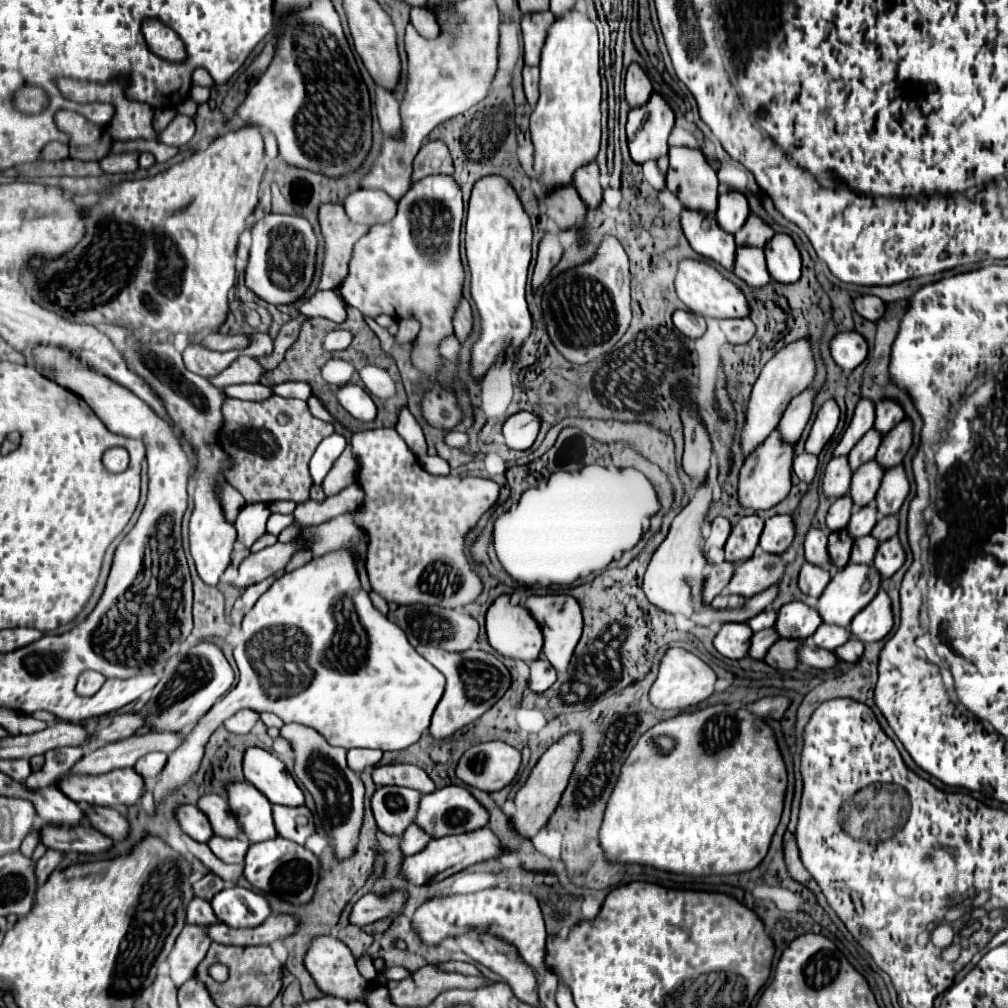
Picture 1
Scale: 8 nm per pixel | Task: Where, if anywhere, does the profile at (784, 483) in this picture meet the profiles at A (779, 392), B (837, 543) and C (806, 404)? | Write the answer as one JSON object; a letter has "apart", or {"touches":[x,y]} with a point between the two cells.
{"A":{"touches":[762,441]},"B":"apart","C":{"touches":[782,437]}}

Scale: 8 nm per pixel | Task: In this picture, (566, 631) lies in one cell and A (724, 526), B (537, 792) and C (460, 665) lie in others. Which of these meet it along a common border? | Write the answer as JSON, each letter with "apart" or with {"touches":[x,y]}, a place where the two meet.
{"A":"apart","B":"apart","C":"apart"}

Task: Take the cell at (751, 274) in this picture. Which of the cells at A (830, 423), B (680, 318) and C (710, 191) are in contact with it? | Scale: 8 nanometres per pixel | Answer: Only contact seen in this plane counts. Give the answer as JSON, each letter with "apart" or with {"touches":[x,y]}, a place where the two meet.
{"A":"apart","B":"apart","C":"apart"}

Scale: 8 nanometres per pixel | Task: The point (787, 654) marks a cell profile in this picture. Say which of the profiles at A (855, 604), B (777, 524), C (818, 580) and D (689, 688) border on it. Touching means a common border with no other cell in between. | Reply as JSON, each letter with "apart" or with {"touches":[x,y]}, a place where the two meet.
{"A":"apart","B":"apart","C":"apart","D":"apart"}

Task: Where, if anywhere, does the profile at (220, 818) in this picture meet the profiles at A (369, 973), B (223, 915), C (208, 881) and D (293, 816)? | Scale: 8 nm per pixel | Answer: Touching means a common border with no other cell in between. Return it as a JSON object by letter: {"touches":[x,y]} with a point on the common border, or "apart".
{"A":"apart","B":"apart","C":"apart","D":"apart"}

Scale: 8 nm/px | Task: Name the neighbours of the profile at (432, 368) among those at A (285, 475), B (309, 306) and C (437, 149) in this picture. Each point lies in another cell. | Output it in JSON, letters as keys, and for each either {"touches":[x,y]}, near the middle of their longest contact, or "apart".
{"A":"apart","B":{"touches":[342,297]},"C":{"touches":[434,174]}}

